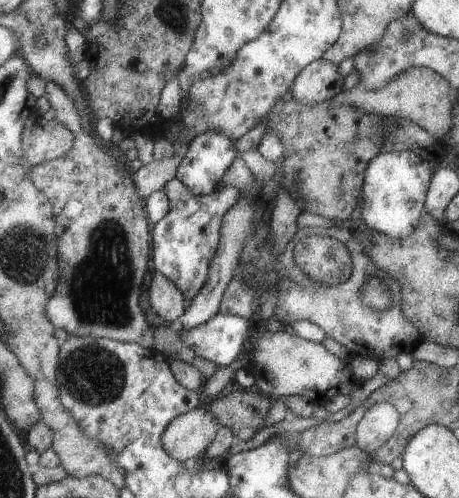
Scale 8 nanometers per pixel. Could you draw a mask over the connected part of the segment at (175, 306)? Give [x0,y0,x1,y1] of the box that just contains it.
[149,271,184,322]

